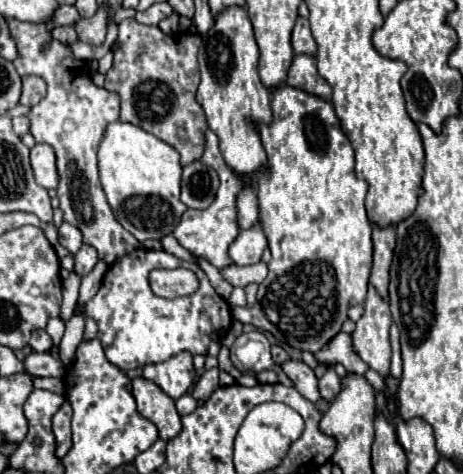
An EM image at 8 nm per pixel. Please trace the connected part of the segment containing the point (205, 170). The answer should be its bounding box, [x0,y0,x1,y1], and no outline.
[181,161,219,209]

